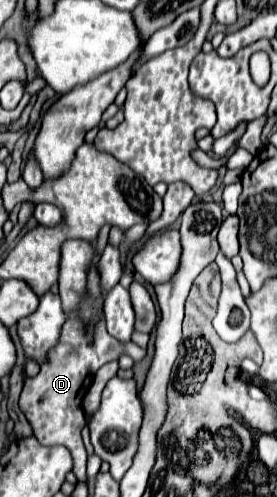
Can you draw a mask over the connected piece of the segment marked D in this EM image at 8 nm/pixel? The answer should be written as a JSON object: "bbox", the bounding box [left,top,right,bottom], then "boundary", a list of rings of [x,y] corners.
{"bbox":[19,313,129,481],"boundary":[[[101,313],[101,323],[97,323],[97,331],[93,331],[93,339],[85,335],[85,323],[77,323],[77,319],[69,319],[61,329],[61,339],[53,351],[49,351],[47,361],[41,365],[41,371],[35,377],[27,377],[19,407],[25,413],[27,421],[33,427],[33,435],[39,439],[41,445],[65,445],[73,455],[73,473],[79,481],[85,481],[85,463],[87,453],[81,439],[81,429],[85,427],[85,413],[83,413],[83,397],[93,383],[93,375],[97,369],[121,353],[129,355],[129,343],[119,343],[111,337],[105,329],[105,317]]]}

